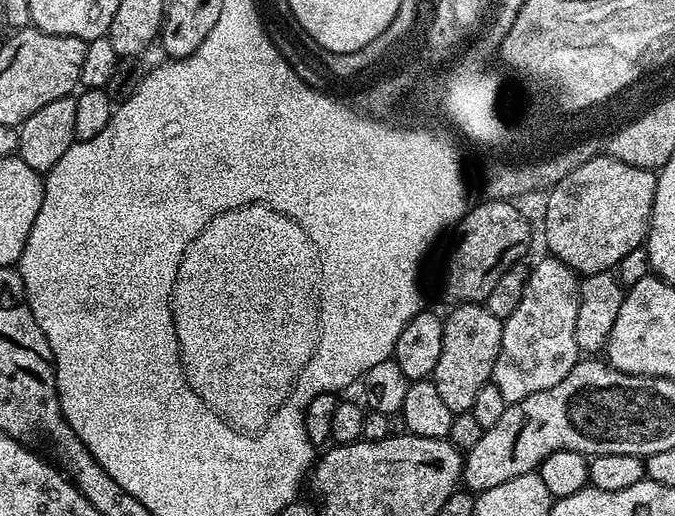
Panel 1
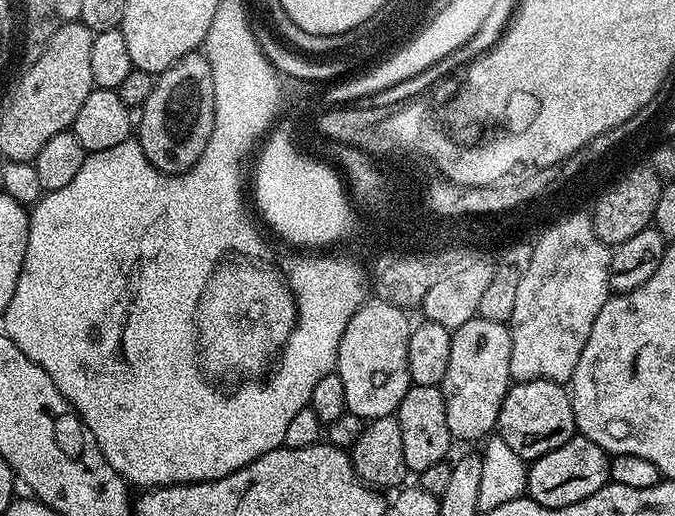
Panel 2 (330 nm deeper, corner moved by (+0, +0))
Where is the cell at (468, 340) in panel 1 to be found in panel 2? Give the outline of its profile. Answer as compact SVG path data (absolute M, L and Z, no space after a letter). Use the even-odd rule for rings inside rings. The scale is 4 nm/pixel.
M479 314L466 322L466 326L458 326L452 332L450 366L446 366L446 378L438 387L446 402L446 426L450 426L453 441L483 441L493 435L502 402L513 383L510 374L511 341L508 324L490 322Z

